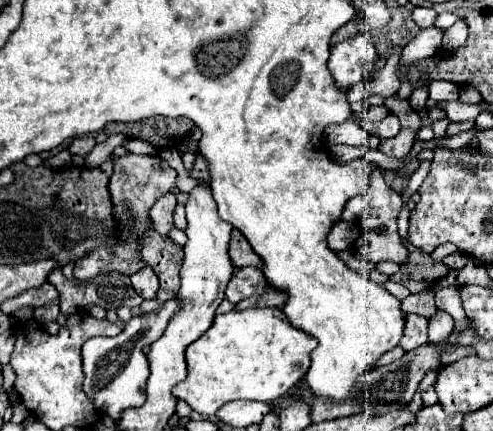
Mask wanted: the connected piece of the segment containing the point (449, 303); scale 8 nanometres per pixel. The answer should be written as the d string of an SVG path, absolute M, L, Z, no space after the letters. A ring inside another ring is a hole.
M439 287L435 292L435 305L437 309L447 311L455 319L455 331L463 331L469 325L469 319L463 313L461 299L459 296L459 287Z

